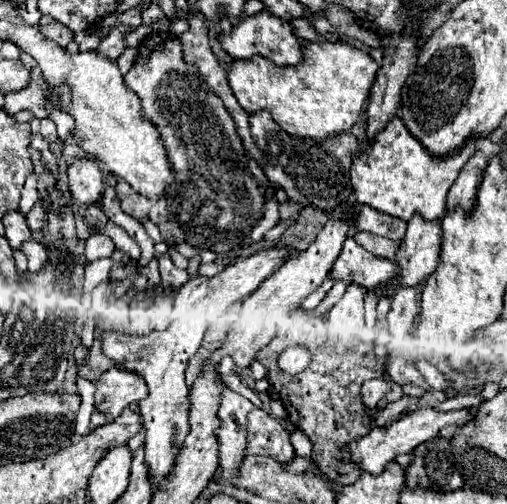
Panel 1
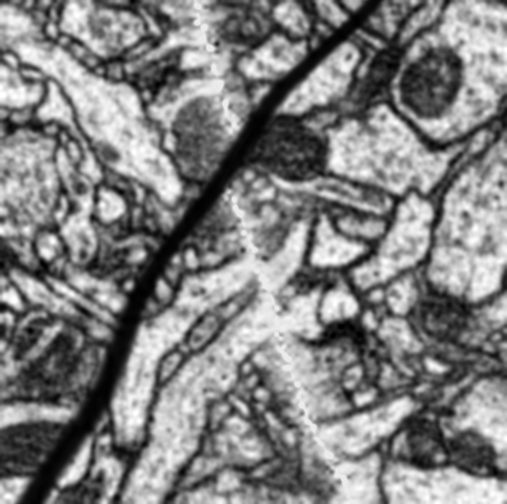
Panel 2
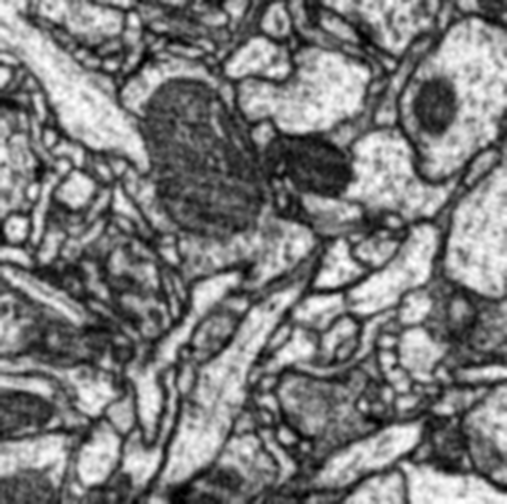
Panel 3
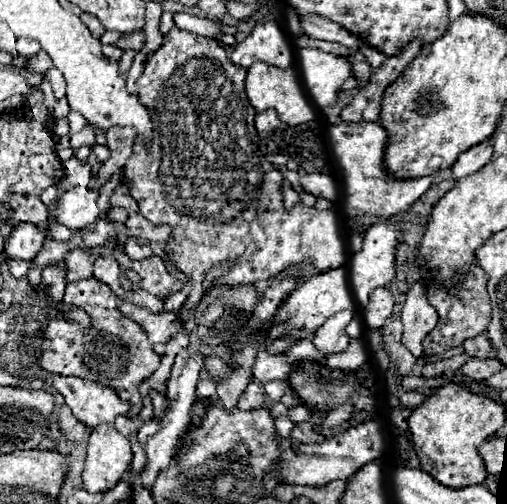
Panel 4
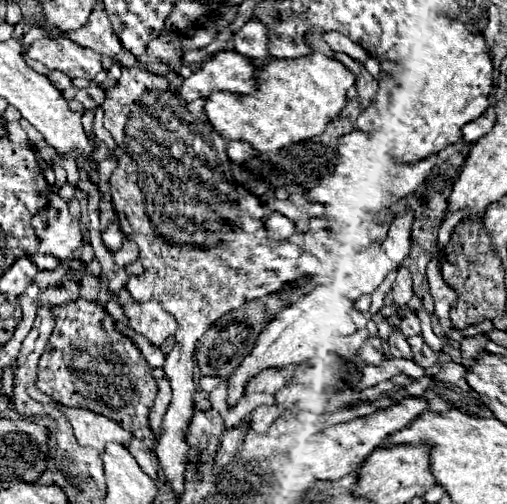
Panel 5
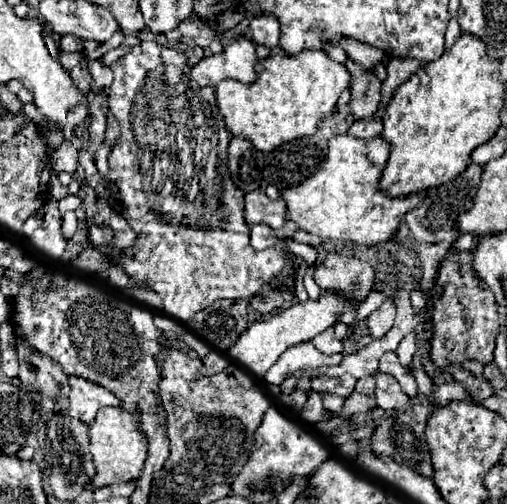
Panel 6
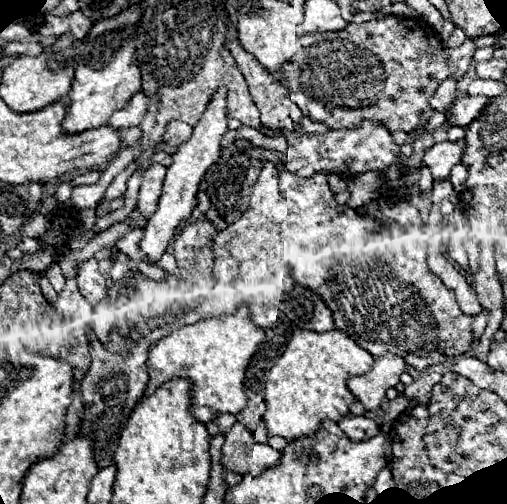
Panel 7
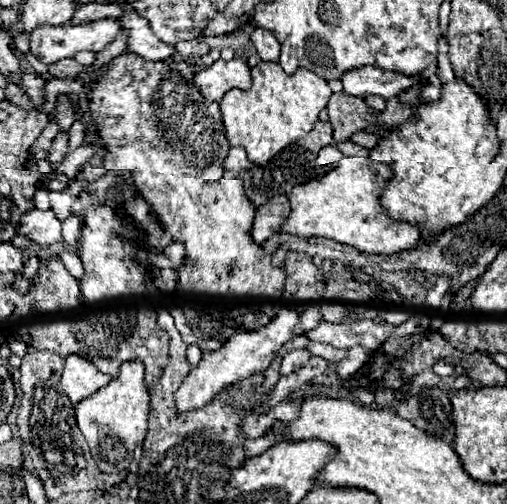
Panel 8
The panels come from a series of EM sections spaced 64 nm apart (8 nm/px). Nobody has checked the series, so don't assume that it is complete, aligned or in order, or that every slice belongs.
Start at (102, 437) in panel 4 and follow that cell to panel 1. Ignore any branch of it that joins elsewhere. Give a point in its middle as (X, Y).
(110, 481)

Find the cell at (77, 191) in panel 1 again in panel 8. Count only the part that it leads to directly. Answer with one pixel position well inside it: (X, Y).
(40, 228)

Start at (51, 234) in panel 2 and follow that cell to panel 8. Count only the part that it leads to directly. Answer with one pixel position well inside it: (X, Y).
(7, 259)

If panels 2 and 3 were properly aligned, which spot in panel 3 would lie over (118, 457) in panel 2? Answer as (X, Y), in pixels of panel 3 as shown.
(142, 468)

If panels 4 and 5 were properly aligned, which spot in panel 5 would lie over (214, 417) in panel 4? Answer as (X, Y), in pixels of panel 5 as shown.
(221, 431)

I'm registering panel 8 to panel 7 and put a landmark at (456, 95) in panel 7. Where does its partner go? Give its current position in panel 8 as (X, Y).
(14, 277)

